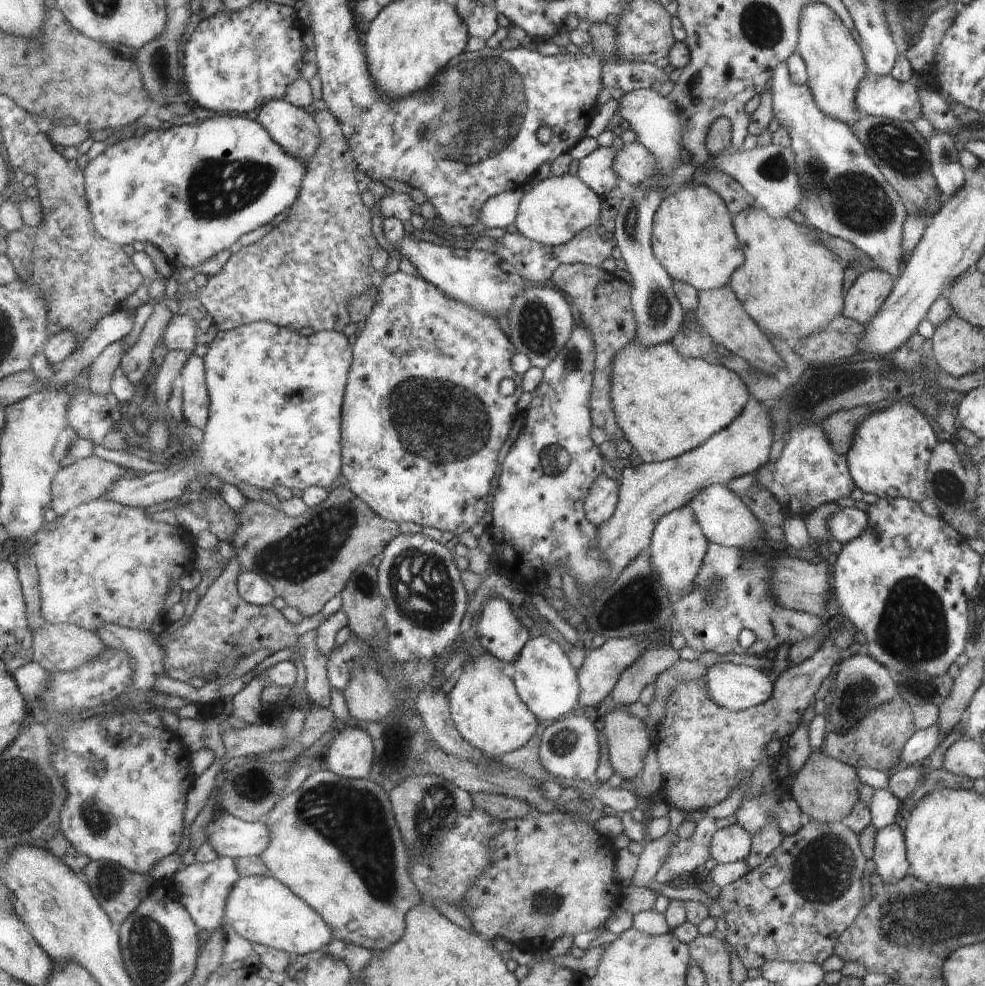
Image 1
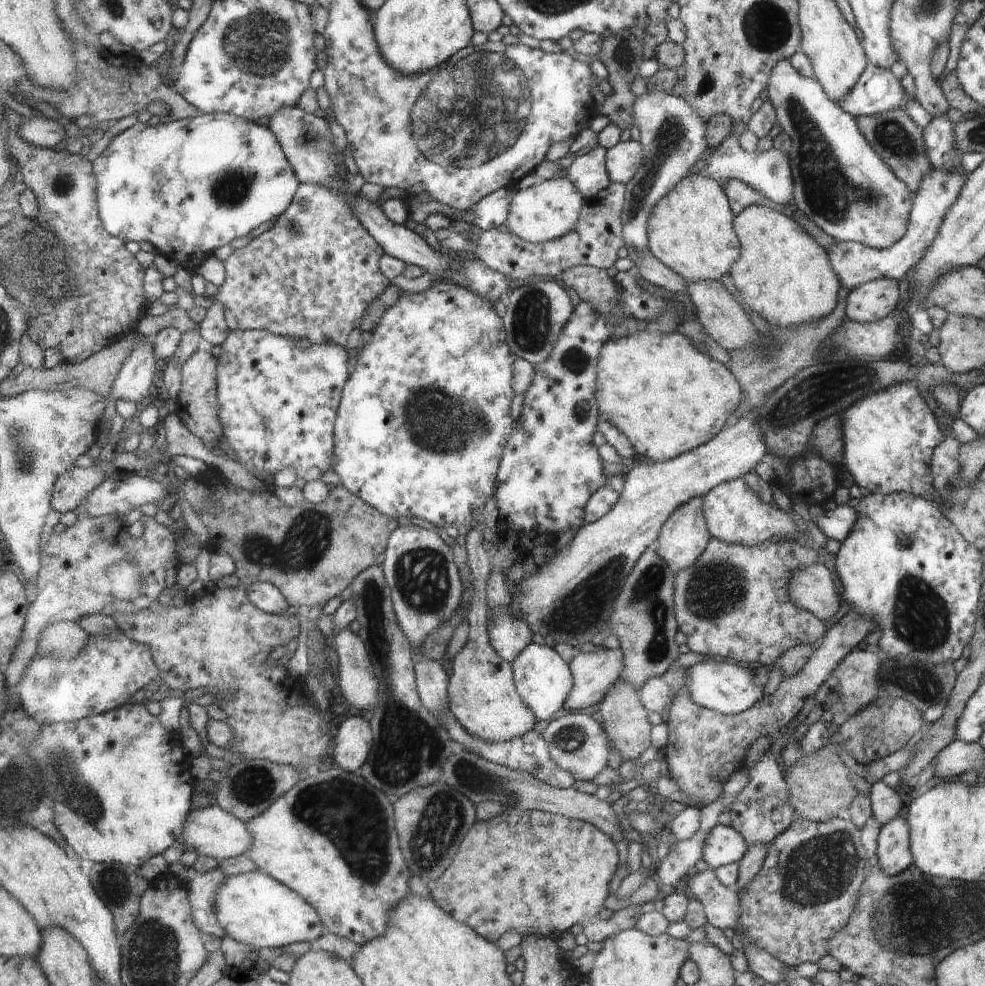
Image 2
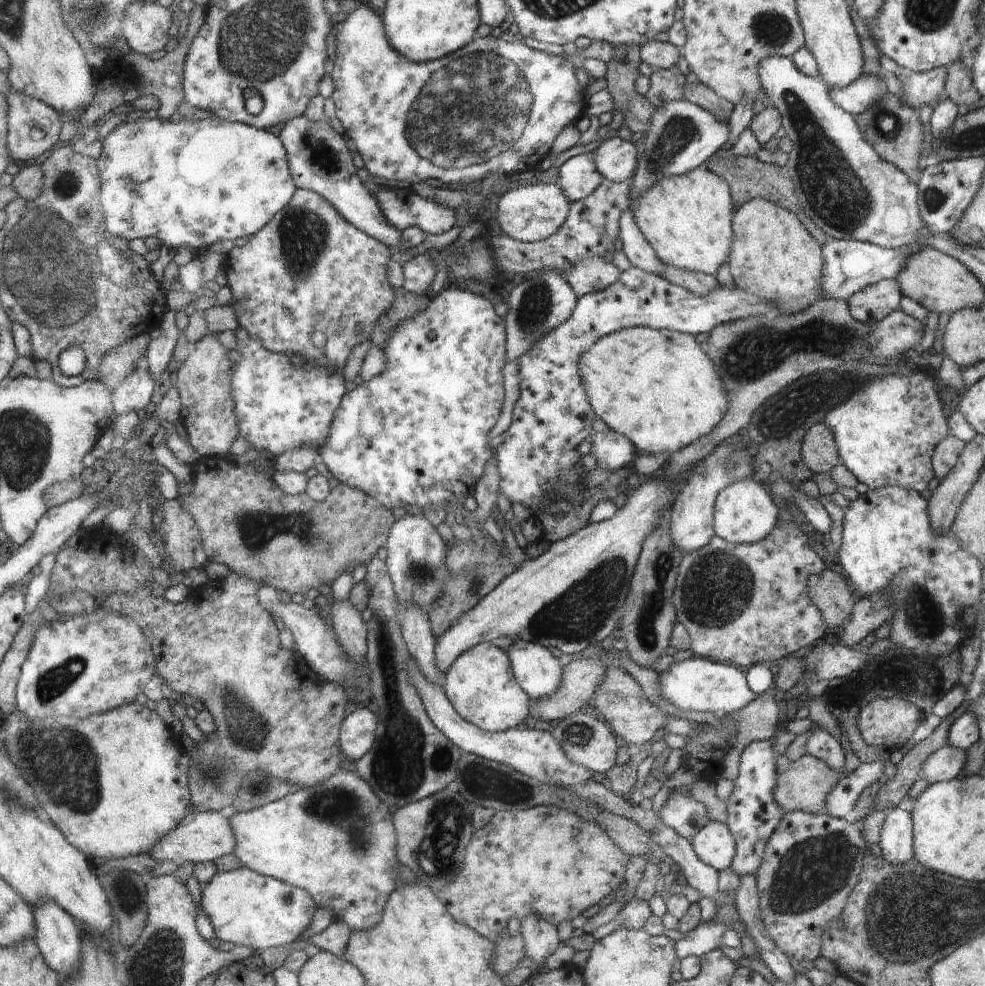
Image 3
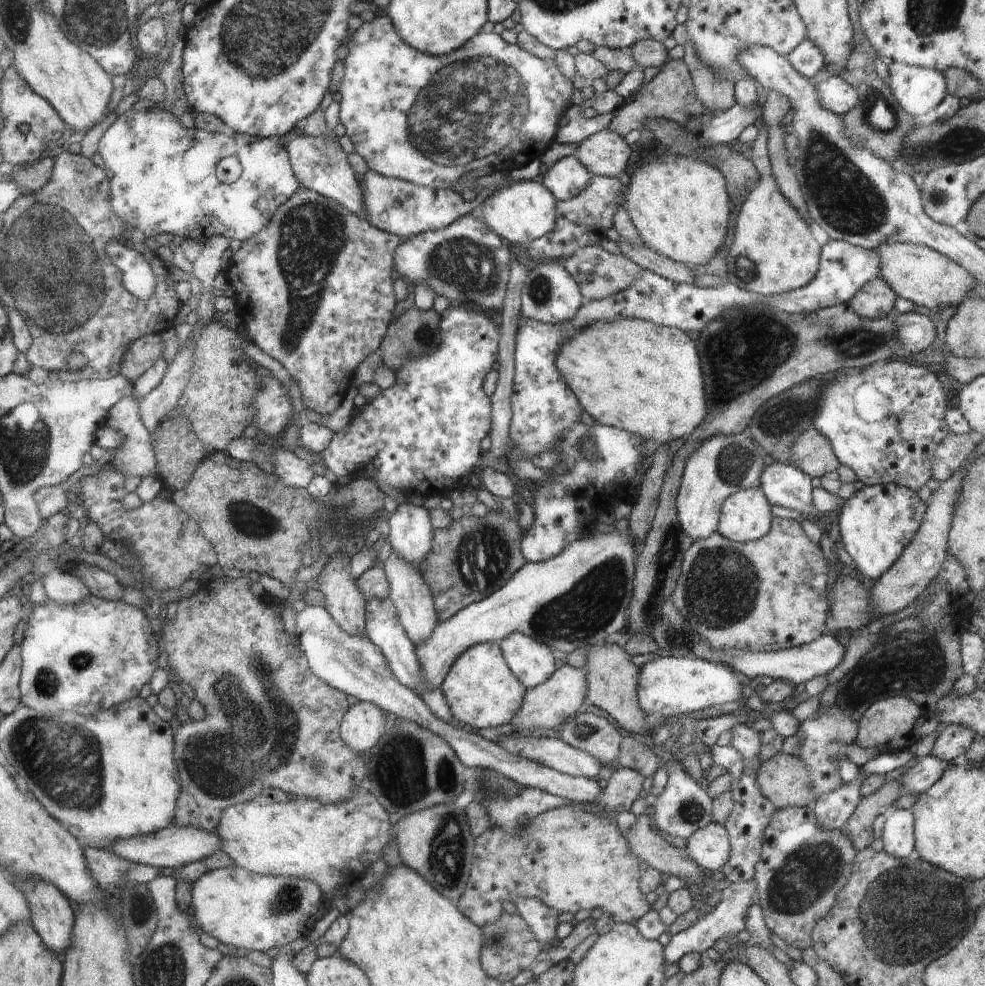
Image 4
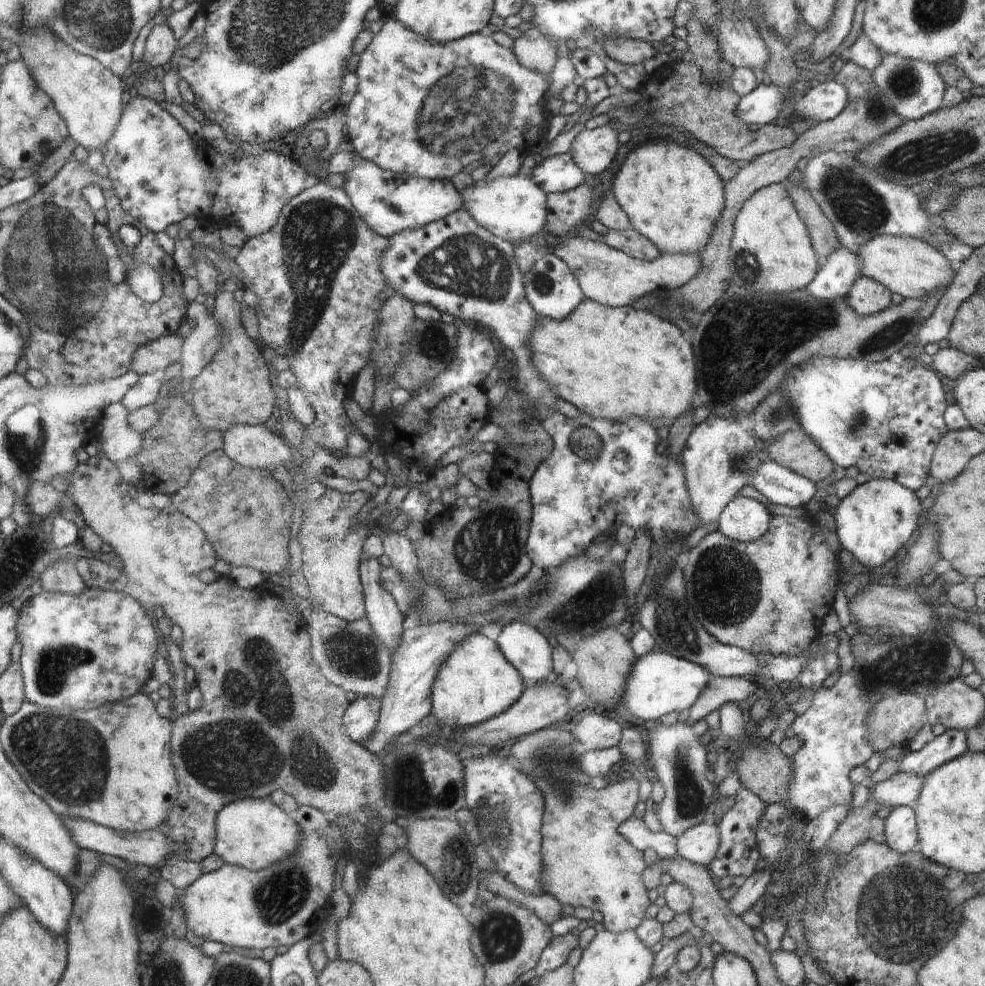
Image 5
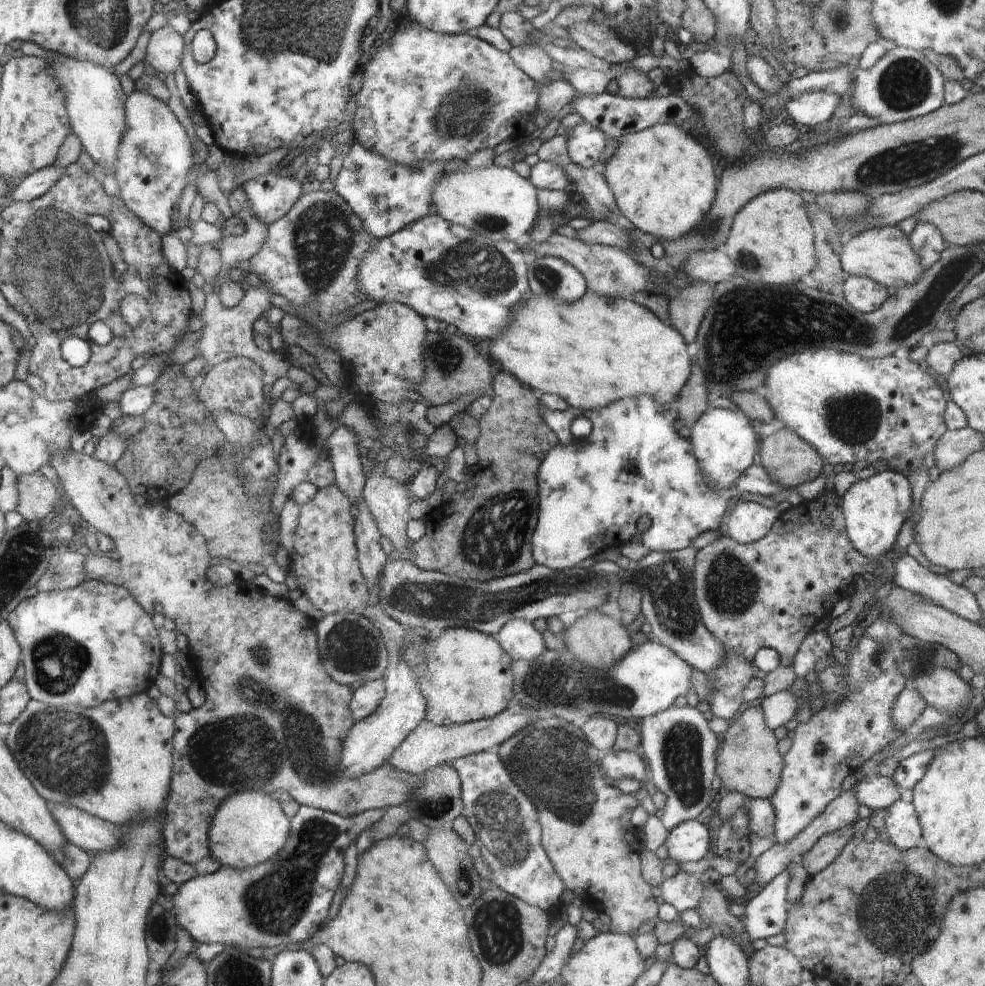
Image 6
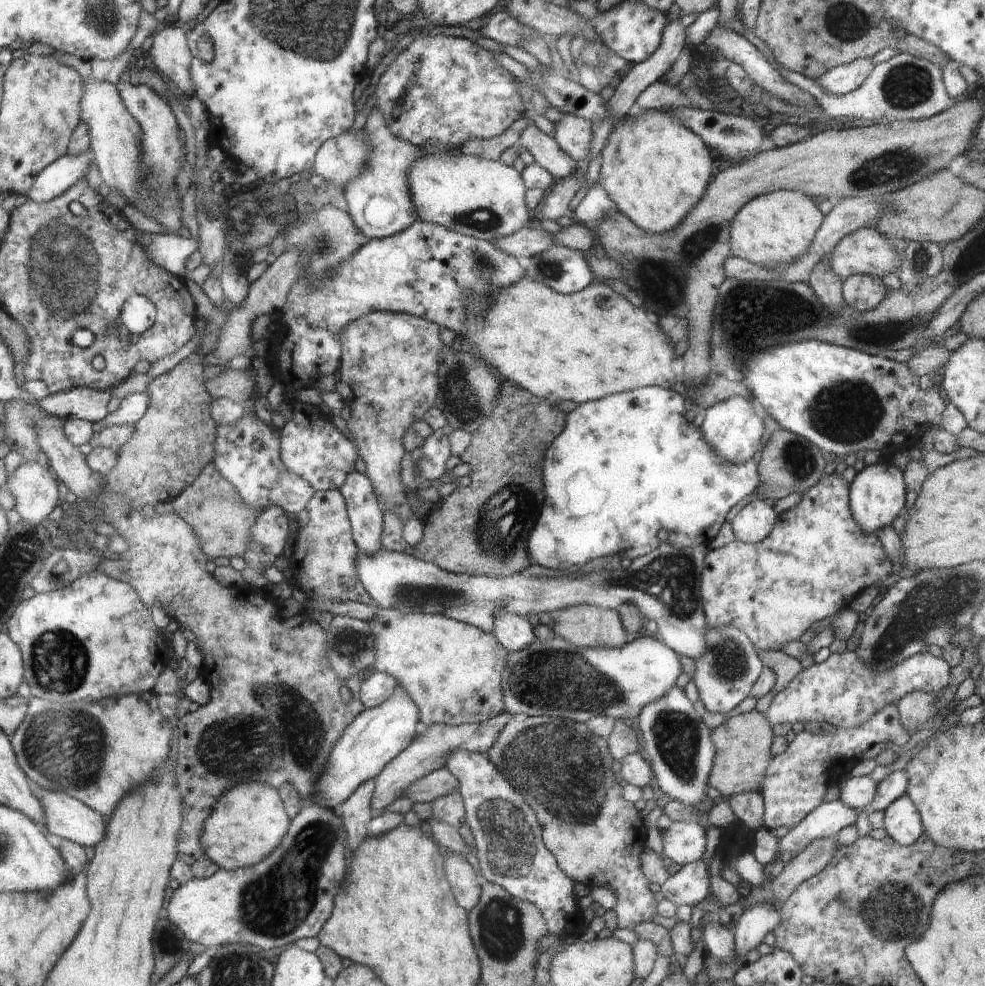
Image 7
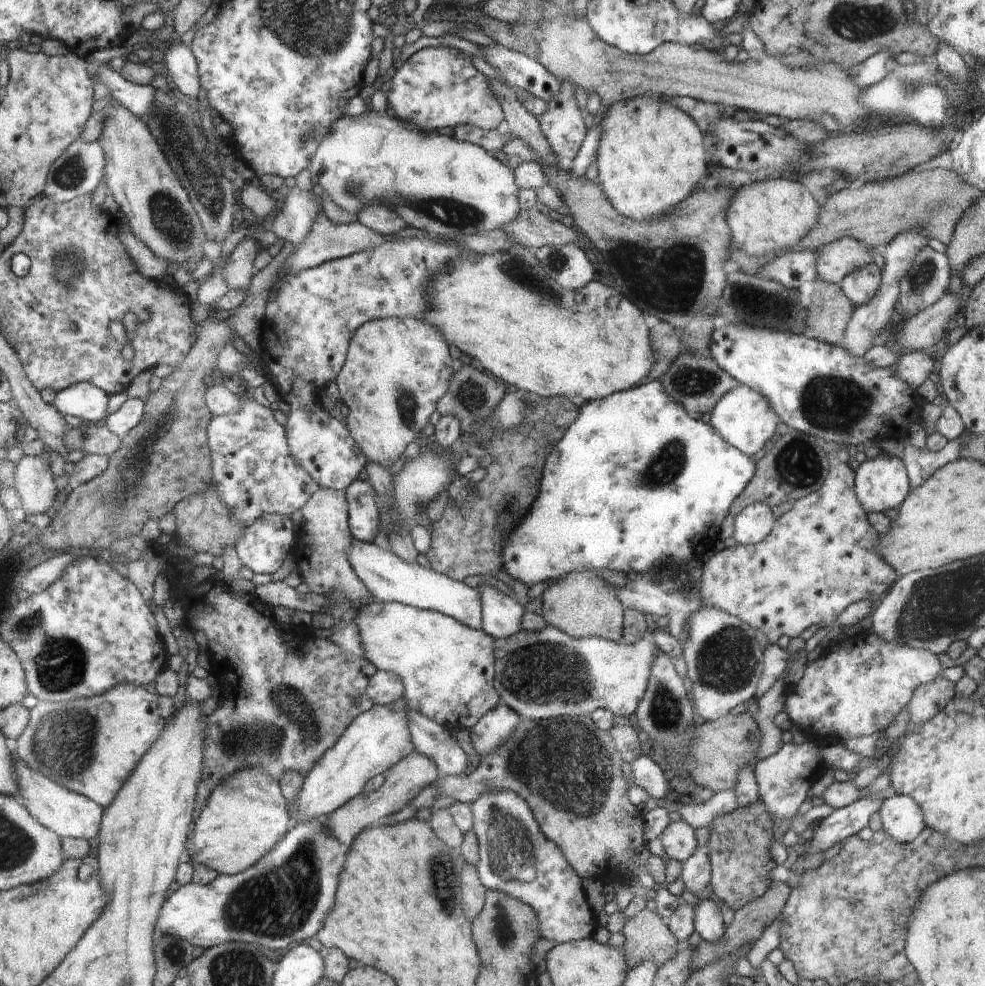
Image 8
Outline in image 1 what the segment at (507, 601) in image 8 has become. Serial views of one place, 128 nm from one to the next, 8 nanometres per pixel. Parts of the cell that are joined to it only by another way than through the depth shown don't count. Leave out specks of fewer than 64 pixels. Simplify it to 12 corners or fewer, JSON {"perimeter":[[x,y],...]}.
{"perimeter":[[546,635],[530,638],[509,671],[538,718],[576,709],[577,669]]}

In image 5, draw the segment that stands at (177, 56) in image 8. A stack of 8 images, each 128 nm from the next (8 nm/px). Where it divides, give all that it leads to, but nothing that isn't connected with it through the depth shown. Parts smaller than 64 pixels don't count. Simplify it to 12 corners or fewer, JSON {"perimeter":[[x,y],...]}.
{"perimeter":[[168,24],[156,26],[144,61],[164,66],[174,58],[178,40]]}

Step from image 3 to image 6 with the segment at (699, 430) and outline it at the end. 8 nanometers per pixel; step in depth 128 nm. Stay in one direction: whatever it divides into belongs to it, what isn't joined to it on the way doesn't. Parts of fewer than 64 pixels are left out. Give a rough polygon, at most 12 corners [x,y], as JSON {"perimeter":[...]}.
{"perimeter":[[530,294],[488,359],[538,394],[672,404],[684,339],[631,298]]}

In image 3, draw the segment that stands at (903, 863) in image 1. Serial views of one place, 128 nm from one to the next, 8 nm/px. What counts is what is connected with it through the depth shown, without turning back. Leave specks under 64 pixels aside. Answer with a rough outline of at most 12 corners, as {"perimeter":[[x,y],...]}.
{"perimeter":[[903,807],[887,812],[879,841],[885,863],[912,852],[912,821]]}

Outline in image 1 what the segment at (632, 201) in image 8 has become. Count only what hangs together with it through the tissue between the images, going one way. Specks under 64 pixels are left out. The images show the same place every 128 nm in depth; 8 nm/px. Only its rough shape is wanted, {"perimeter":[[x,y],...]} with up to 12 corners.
{"perimeter":[[700,183],[662,199],[651,245],[700,293],[745,261],[725,199]]}

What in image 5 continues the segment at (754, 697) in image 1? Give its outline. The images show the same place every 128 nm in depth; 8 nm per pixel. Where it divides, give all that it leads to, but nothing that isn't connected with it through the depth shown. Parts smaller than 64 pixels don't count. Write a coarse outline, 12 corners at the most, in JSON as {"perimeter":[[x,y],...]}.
{"perimeter":[[656,648],[616,711],[639,725],[694,706],[712,677]]}

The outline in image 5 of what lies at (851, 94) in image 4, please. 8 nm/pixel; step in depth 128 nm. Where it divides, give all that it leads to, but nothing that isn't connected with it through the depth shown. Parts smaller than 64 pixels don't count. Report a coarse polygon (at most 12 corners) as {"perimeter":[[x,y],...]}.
{"perimeter":[[821,78],[796,103],[795,118],[833,120],[848,104],[840,82]]}

